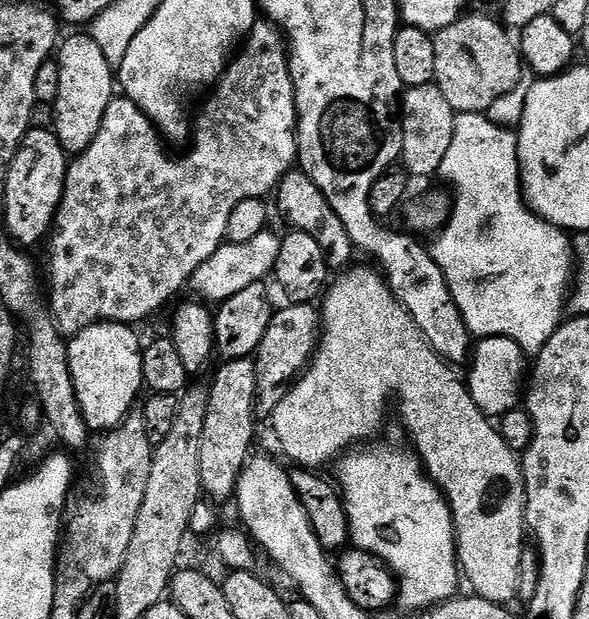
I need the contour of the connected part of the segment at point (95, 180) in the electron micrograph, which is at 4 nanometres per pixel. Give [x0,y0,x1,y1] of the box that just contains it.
[51,19,299,338]

